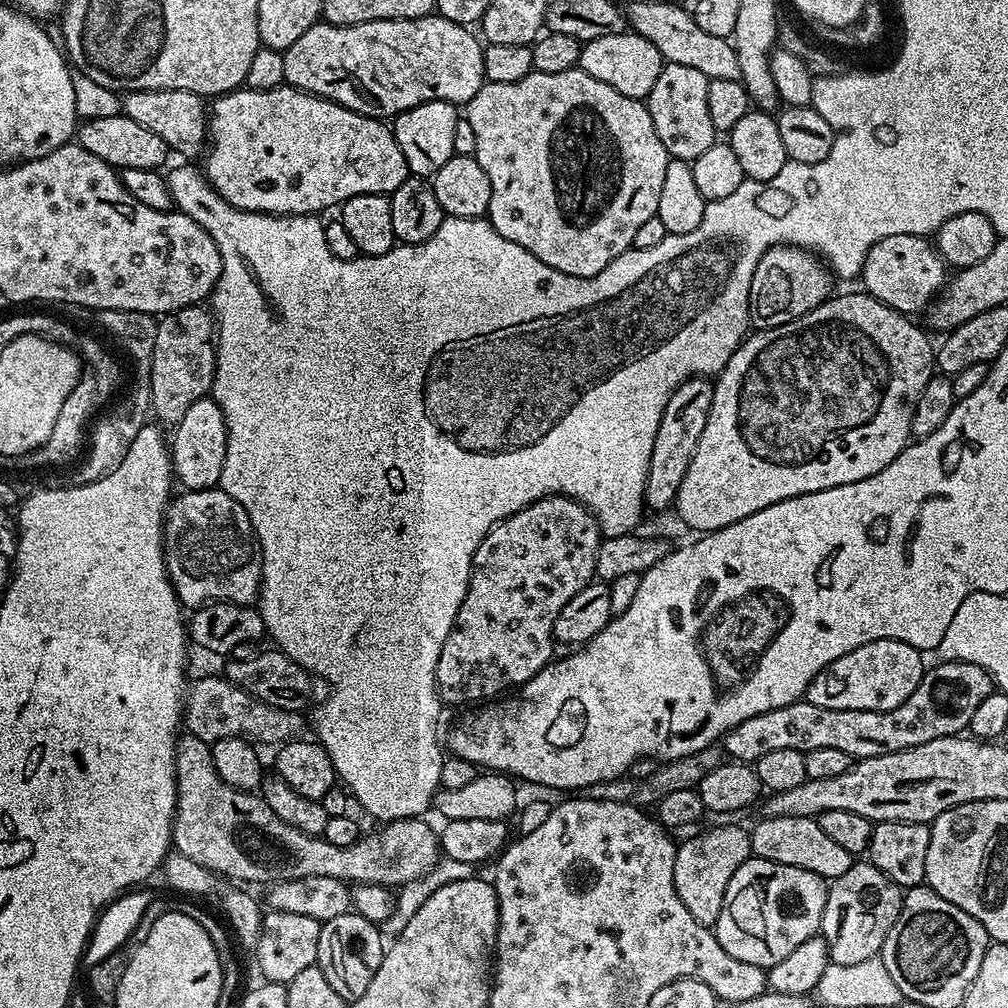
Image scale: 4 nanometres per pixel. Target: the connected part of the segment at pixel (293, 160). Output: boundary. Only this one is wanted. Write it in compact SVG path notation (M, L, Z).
M241 86L235 92L225 92L211 101L210 115L206 120L206 132L210 137L206 153L208 157L202 163L202 171L212 183L212 189L230 206L241 208L244 212L269 212L272 216L310 216L324 214L327 208L335 209L345 204L350 198L362 194L378 194L383 196L398 190L404 180L409 179L410 173L406 166L406 158L402 158L402 150L398 150L398 142L394 138L391 127L383 119L374 116L363 116L360 112L350 110L346 106L336 104L324 96L315 96L313 92L303 92L301 88L279 86L270 89L252 89Z

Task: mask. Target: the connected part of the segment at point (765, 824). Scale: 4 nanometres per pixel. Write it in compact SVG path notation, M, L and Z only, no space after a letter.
M765 815L756 825L751 825L752 856L757 860L769 860L786 866L798 866L810 870L831 882L846 874L854 863L853 853L842 850L822 830L819 819L810 816L769 816Z

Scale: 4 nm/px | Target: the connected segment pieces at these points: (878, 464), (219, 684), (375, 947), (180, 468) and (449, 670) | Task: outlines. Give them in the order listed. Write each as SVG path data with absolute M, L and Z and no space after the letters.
M857 290L845 296L833 295L789 324L753 331L743 344L736 347L730 362L726 362L726 366L715 377L714 402L710 406L710 418L706 418L706 430L702 430L690 470L686 470L682 486L678 486L674 512L680 515L681 522L693 528L696 534L717 532L742 518L758 514L758 510L766 510L766 506L774 506L774 502L784 502L786 498L827 488L848 486L850 482L862 482L862 478L878 474L882 466L890 466L890 462L894 462L894 458L898 458L898 454L910 442L916 403L918 398L922 398L922 390L926 390L926 382L930 382L934 375L934 344L928 341L927 334L912 320L915 319L878 302L863 290Z
M206 676L204 678L198 679L193 687L192 685L189 687L189 690L187 691L185 697L184 719L182 722L189 735L198 738L200 741L206 741L208 745L212 745L218 741L221 741L222 738L241 737L243 738L243 740L247 740L256 744L259 744L258 742L260 742L262 744L273 744L273 746L279 746L283 743L288 743L288 741L292 739L297 739L298 737L301 737L305 733L303 732L304 728L307 729L308 726L308 720L304 712L286 711L282 710L281 708L271 707L270 705L262 702L256 696L253 696L253 694L247 689L243 689L242 687L240 687L240 685L233 684L232 681L222 676L221 678L218 678L216 676Z
M354 910L321 923L316 964L326 974L334 990L352 992L353 997L366 994L366 986L374 982L374 974L378 974L378 966L386 951L386 940L380 937L380 931L377 925L371 924Z
M211 395L204 396L186 414L182 414L175 427L170 432L170 451L172 454L172 469L177 481L184 483L189 492L206 490L219 485L222 478L222 466L226 462L226 418L216 400Z
M559 494L543 496L540 500L535 500L530 506L518 510L513 516L507 516L501 524L496 524L489 530L486 538L482 538L482 542L472 559L470 582L466 590L466 598L458 610L458 618L446 638L446 646L442 646L442 654L438 654L436 688L440 692L441 701L445 705L468 704L471 700L480 700L476 702L491 701L509 690L519 689L520 685L527 682L530 678L534 678L534 674L538 674L538 670L542 670L550 663L554 656L554 653L552 653L552 648L554 649L554 641L552 639L554 618L558 618L562 606L566 606L566 602L570 602L570 598L574 598L574 594L578 594L578 590L582 590L587 584L593 583L596 576L596 556L599 553L601 541L600 523L597 522L595 516L579 500L573 500L570 496Z

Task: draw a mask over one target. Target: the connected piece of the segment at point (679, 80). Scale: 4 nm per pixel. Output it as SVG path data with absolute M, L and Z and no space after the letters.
M665 63L662 74L658 74L658 82L654 82L654 90L646 97L650 122L654 122L654 131L662 138L662 146L666 146L671 159L691 162L717 143L718 133L707 109L708 81L706 74L691 66Z

